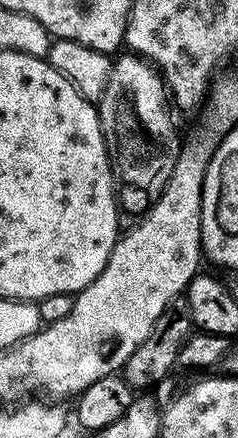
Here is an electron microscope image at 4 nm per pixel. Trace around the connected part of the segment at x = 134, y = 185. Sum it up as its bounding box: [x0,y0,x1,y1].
[96,54,180,214]

